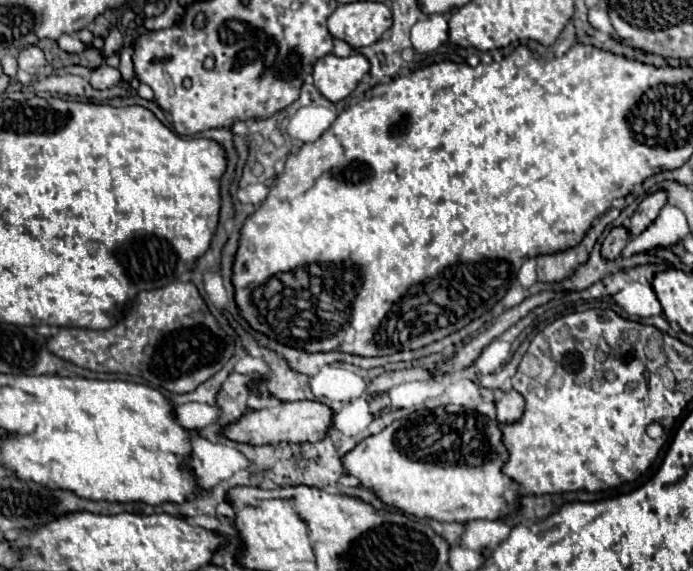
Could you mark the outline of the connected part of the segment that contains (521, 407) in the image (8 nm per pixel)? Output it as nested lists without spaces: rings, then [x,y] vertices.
[[[510,390],[510,392],[502,392],[498,396],[498,402],[496,402],[496,410],[498,410],[498,422],[502,426],[506,424],[514,424],[522,418],[524,410],[526,410],[526,402],[522,398],[522,394],[518,394],[516,390]]]

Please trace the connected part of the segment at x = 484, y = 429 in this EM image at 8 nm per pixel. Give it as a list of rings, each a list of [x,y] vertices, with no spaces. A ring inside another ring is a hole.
[[[446,404],[392,422],[380,434],[362,440],[342,462],[350,476],[356,476],[362,486],[374,490],[386,504],[418,518],[466,524],[472,520],[500,520],[512,516],[514,508],[518,508],[520,486],[502,472],[508,458],[508,448],[502,444],[502,426],[496,420],[464,406]]]

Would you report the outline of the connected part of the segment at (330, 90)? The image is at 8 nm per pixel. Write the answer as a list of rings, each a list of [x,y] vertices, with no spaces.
[[[352,52],[346,58],[326,54],[322,60],[314,64],[314,86],[330,100],[342,102],[362,80],[364,74],[370,72],[370,62],[360,52]]]

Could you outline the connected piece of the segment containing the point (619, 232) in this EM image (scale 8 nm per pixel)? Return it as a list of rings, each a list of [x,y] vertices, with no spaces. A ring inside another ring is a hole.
[[[622,226],[612,228],[610,234],[602,242],[602,258],[606,258],[606,260],[620,258],[620,252],[626,246],[626,242],[628,242],[628,230]]]

